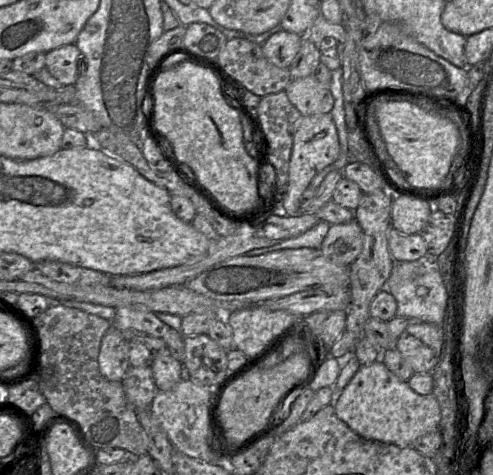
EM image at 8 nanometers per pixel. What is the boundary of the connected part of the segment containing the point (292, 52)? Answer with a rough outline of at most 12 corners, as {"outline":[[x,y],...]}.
{"outline":[[281,30],[261,49],[279,68],[288,68],[303,35]]}

